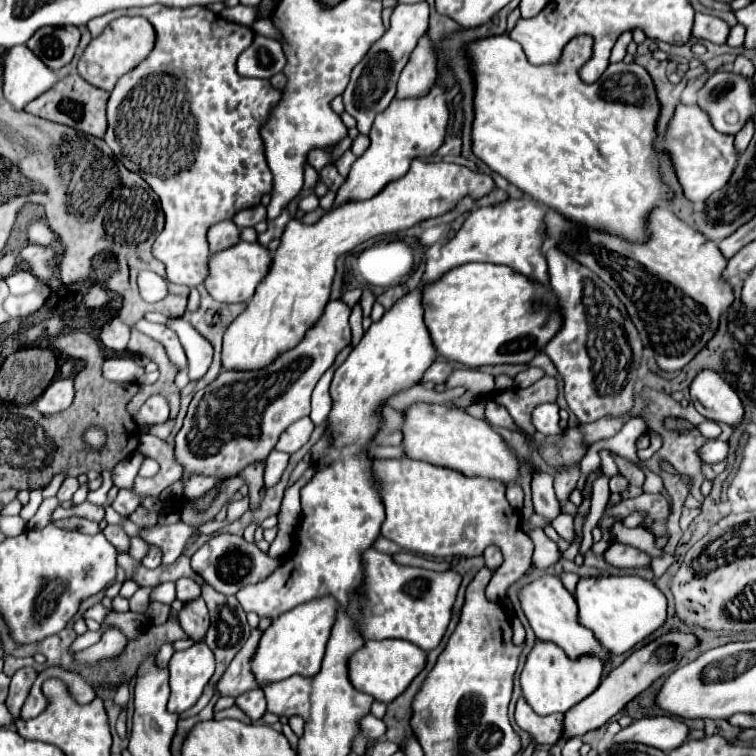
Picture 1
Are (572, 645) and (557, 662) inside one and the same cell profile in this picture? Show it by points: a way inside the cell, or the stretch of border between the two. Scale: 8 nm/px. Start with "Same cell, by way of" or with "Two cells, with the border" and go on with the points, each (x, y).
Two cells, with the border (537, 640), (555, 643), (558, 648), (564, 651), (565, 655), (569, 656), (569, 659), (577, 660), (591, 656), (600, 659), (605, 667)

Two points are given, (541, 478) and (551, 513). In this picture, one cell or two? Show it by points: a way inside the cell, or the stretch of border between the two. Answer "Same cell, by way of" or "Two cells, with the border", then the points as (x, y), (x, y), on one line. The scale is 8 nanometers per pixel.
Same cell, by way of (552, 508)

